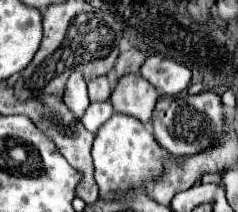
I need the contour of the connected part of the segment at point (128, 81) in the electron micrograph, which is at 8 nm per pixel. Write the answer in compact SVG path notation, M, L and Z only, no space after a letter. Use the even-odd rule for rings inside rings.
M129 74L119 78L117 88L111 94L111 104L115 112L133 116L143 124L151 120L157 100L159 92L151 84L147 84L147 80L141 80L141 74Z

